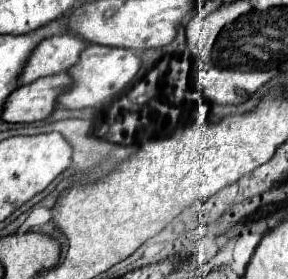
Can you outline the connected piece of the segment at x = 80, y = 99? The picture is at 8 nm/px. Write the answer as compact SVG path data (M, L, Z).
M88 45L84 53L80 53L80 61L68 69L72 73L72 89L60 95L58 105L66 109L84 109L84 107L98 107L106 103L110 97L118 95L138 73L142 61L140 53L132 49L116 49L116 47L102 47L102 45Z

